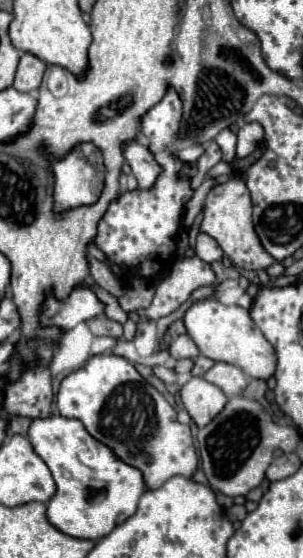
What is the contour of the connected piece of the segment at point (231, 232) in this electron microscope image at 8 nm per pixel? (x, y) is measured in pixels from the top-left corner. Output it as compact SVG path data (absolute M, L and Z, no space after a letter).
M241 178L229 180L225 184L217 184L211 188L205 200L205 214L203 222L199 226L201 232L209 234L211 238L217 240L225 256L237 266L245 270L265 270L269 268L275 260L261 248L261 242L257 240L253 222L251 222L251 196L249 190L245 188L245 182Z

